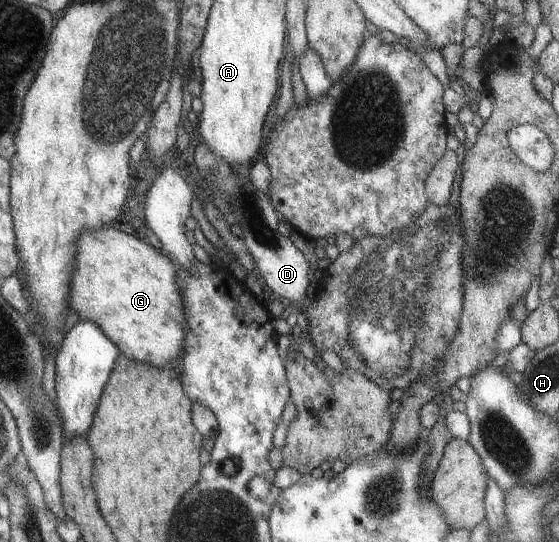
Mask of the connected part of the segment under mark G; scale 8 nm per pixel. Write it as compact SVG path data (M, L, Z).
M101 226L99 229L83 230L76 239L76 252L74 255L73 273L70 279L70 288L68 291L68 307L77 313L78 321L91 322L111 340L111 343L119 349L127 359L145 362L151 364L154 368L161 366L170 366L171 359L180 358L182 345L186 334L186 325L182 307L182 297L180 296L178 286L176 285L177 265L172 265L171 261L165 257L161 250L156 250L147 242L142 242L139 238L131 236L125 232L120 232L113 227Z

